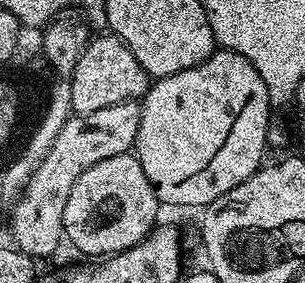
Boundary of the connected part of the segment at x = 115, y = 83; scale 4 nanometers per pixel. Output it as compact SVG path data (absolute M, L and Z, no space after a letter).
M108 32L102 34L102 38L94 37L90 41L68 75L74 115L99 112L99 108L111 108L111 104L140 100L151 85L149 74L139 60L131 56L131 48Z

